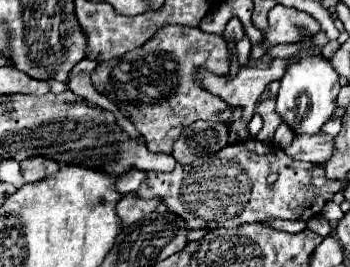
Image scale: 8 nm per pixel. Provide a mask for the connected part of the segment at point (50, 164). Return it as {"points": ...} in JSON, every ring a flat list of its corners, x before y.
{"points":[[29,157,27,161,21,161,21,175,25,181,47,179,57,169,59,169,59,163,47,159,47,157]]}

